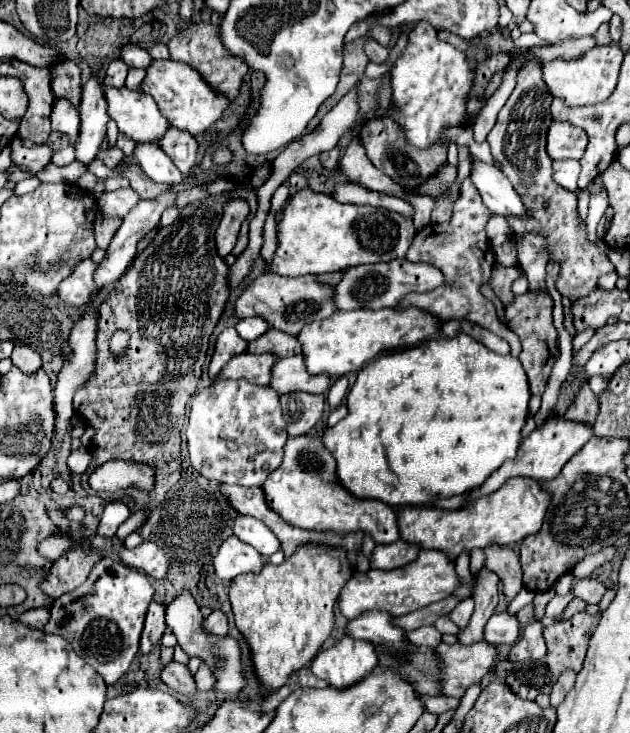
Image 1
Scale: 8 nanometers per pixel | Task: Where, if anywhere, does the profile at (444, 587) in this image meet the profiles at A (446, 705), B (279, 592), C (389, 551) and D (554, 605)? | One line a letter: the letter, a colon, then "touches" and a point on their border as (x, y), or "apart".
A: apart
B: touches (344, 585)
C: touches (397, 567)
D: apart

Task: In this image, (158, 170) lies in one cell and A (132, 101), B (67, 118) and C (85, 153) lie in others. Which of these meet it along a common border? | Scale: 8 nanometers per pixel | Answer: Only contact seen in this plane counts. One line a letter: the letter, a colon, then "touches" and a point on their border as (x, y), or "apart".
A: touches (147, 141)
B: apart
C: apart

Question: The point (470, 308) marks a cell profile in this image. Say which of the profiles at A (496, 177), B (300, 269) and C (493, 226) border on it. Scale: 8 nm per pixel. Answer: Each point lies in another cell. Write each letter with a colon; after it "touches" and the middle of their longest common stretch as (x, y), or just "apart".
A: touches (479, 195)
B: touches (410, 245)
C: touches (486, 233)

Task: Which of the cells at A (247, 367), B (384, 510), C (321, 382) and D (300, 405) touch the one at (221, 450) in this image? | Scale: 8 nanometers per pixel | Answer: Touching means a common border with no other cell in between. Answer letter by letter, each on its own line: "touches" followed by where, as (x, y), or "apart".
A: touches (243, 379)
B: touches (279, 464)
C: touches (274, 389)
D: touches (283, 416)

